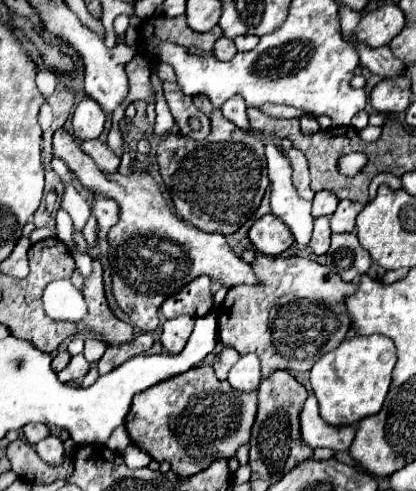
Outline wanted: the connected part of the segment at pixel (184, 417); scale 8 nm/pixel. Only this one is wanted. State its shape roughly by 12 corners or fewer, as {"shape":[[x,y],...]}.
{"shape":[[212,367],[136,393],[132,443],[194,475],[250,439],[256,391]]}

